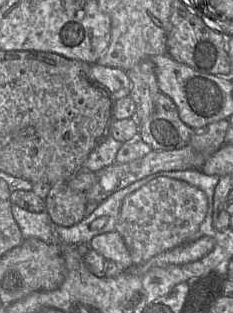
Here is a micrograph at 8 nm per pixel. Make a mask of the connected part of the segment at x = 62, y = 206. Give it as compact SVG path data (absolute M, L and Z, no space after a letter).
M63 182L51 185L45 205L55 224L71 227L84 219L87 200L85 192L74 191Z

